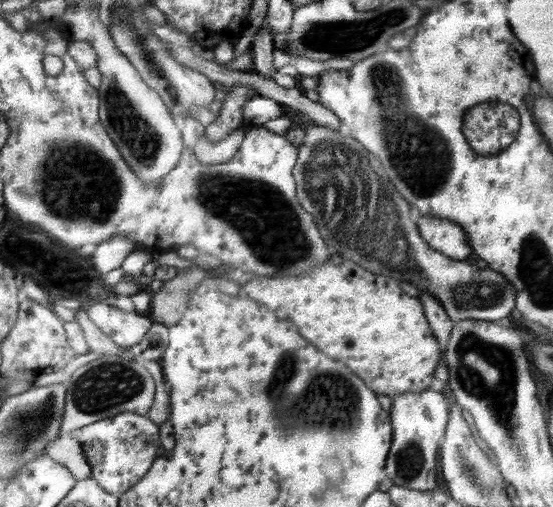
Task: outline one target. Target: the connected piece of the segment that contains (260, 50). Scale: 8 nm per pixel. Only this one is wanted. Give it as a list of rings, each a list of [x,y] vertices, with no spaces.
[[[265,25],[257,28],[255,40],[249,48],[253,54],[254,69],[267,77],[278,79],[281,75],[278,69],[273,65],[274,33]]]

